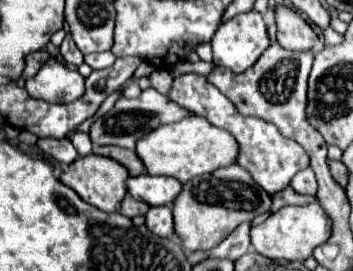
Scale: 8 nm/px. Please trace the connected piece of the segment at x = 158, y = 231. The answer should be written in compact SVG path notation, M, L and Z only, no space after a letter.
M151 207L147 213L147 229L159 237L175 239L177 235L173 229L171 207Z

